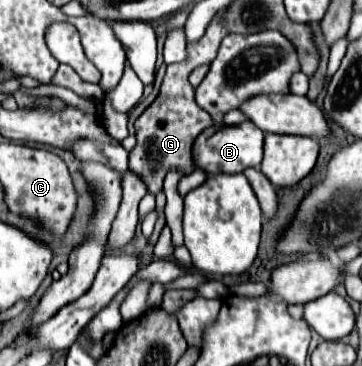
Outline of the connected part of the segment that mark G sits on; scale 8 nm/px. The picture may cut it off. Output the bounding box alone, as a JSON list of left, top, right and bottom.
[129,17,227,195]

